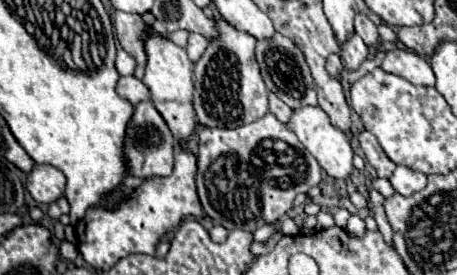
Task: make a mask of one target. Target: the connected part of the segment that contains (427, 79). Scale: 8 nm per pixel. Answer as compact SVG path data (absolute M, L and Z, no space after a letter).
M390 50L390 52L386 52L380 68L384 72L406 78L414 86L434 86L434 82L436 82L428 60L410 52L410 50Z

